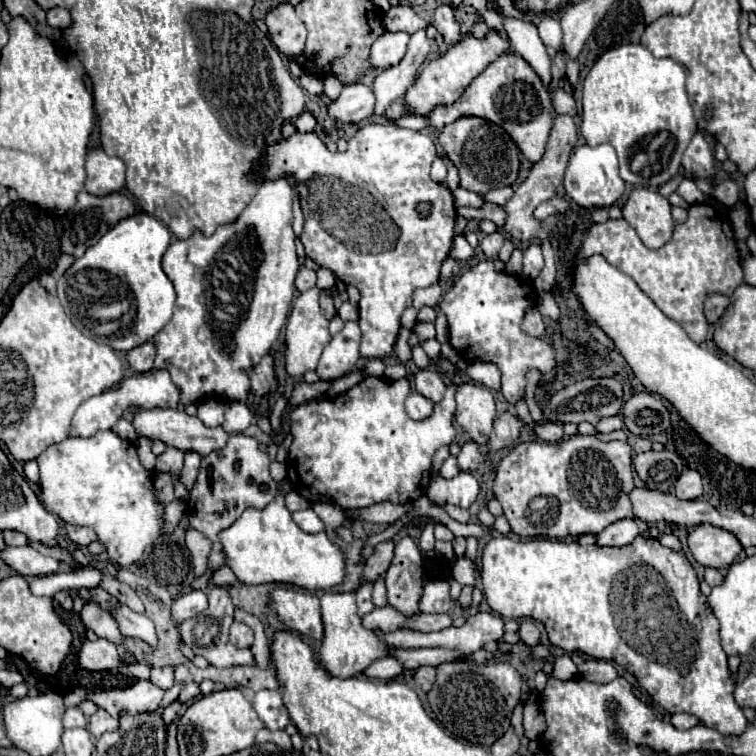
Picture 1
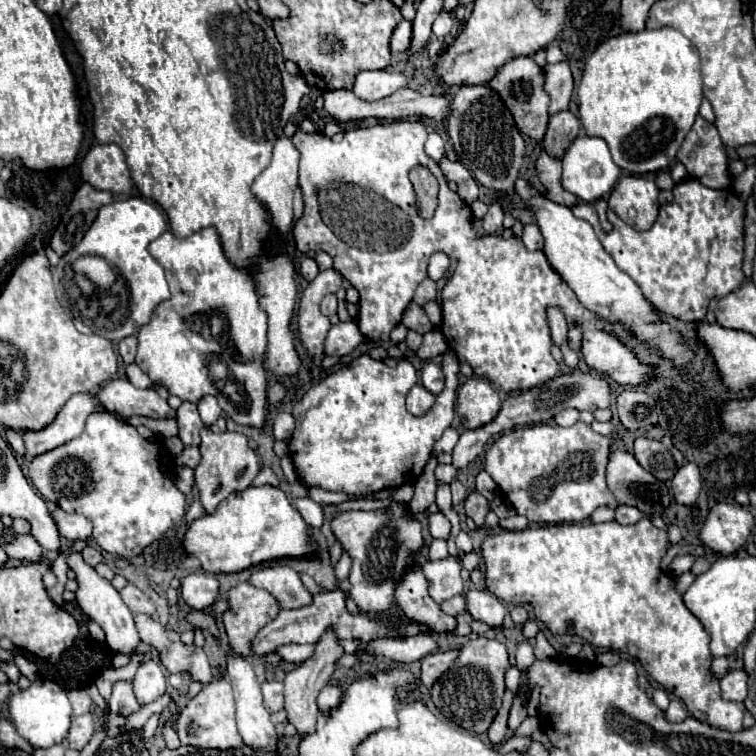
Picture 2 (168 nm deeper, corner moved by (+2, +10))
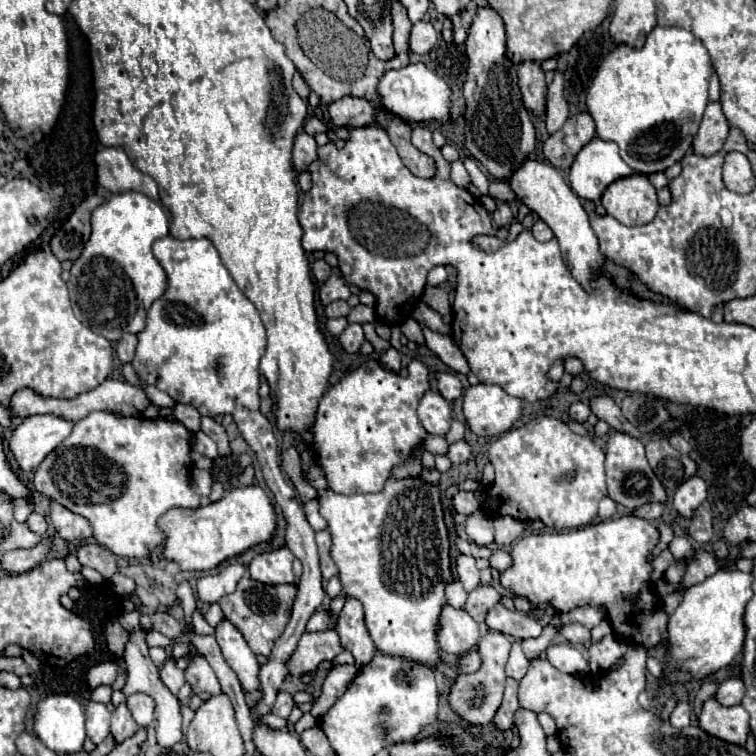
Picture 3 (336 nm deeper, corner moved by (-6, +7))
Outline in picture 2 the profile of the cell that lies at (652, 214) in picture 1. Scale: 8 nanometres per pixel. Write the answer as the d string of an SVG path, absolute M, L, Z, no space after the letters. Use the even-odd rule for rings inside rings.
M626 175L622 177L608 197L608 207L628 225L638 231L650 229L658 213L658 187L648 177ZM628 209L636 211L636 221L628 219Z

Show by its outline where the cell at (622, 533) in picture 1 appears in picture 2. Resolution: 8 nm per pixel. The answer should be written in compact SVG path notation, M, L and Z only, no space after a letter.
M618 505L614 519L616 519L620 525L632 525L632 523L640 521L642 517L644 517L644 515L642 515L640 509L630 507L630 505Z

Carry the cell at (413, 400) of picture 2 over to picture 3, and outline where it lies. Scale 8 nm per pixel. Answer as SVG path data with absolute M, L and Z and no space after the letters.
M428 390L418 404L418 418L430 434L444 436L448 432L450 420L452 420L450 404L438 392Z

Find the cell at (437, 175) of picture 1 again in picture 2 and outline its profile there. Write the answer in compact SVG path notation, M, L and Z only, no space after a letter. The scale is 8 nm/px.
M430 133L428 135L428 139L426 139L426 153L432 159L436 159L436 161L442 159L442 155L444 155L444 141L442 141L442 137L438 133Z

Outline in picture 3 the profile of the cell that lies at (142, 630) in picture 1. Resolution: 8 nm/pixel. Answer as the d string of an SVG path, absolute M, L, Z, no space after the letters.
M196 654L190 664L184 670L184 678L186 682L192 686L194 694L198 694L202 700L208 700L214 694L220 694L220 684L218 678L214 674L214 670L210 668L208 660L202 654Z

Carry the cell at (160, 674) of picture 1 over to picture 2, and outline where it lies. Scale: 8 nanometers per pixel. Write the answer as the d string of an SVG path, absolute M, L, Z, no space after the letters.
M146 659L138 667L138 673L132 681L132 687L134 687L136 699L142 707L156 701L166 691L166 673L164 673L162 665L152 659Z

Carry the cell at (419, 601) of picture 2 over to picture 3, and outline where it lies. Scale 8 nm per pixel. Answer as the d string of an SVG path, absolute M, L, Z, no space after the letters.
M444 606L440 612L436 630L436 640L446 654L460 656L476 646L478 642L478 624L464 610Z

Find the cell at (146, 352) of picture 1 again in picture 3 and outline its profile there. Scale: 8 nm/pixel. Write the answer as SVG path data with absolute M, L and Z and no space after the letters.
M124 334L124 338L118 342L118 358L120 362L128 364L134 360L136 354L136 336L134 334Z

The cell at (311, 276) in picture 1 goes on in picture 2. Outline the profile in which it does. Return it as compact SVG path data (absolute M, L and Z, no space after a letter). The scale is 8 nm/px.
M304 257L302 263L300 263L300 275L308 281L312 281L316 275L318 275L318 265L312 257Z

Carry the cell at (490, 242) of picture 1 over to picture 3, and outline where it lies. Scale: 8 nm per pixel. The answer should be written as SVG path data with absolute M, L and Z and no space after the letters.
M500 204L498 210L494 212L494 222L498 228L508 228L510 222L512 222L512 212L510 212L510 206L508 204Z

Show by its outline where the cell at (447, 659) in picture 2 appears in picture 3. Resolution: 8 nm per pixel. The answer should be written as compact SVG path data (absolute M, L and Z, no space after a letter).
M472 648L470 652L466 652L464 656L458 658L458 670L460 672L476 672L480 668L480 656L478 656L478 650Z

